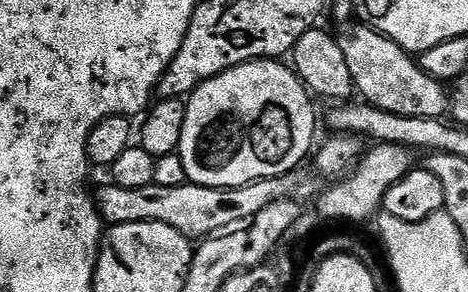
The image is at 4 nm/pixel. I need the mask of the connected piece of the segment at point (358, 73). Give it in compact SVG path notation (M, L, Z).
M349 23L344 26L342 33L336 34L339 47L343 47L343 55L347 59L347 67L351 67L354 90L361 93L362 102L374 105L376 109L391 111L395 115L411 115L419 119L444 118L449 113L449 94L442 82L421 69L420 64L399 43L390 37L384 37L378 29L371 29L364 23Z

